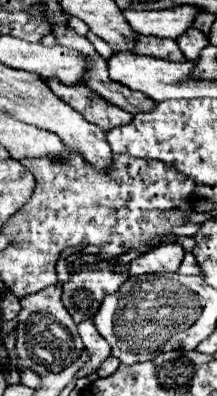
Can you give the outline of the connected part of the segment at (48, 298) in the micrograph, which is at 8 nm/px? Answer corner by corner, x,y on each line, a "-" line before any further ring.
54,284
52,288
44,288
42,292
36,292
20,300
22,310
18,314
18,326
16,326
16,332
18,332
18,340
16,340
18,366
16,368
18,370
28,368
38,376
46,376
48,372
62,372
64,368
72,366
80,358
84,344
60,296
62,296
62,286

